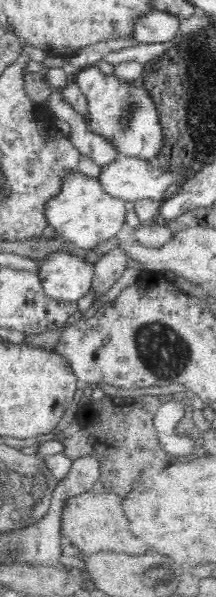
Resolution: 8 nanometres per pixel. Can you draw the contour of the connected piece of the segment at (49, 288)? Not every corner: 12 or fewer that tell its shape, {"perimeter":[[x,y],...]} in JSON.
{"perimeter":[[78,254],[38,261],[44,292],[62,303],[90,292],[93,265]]}

